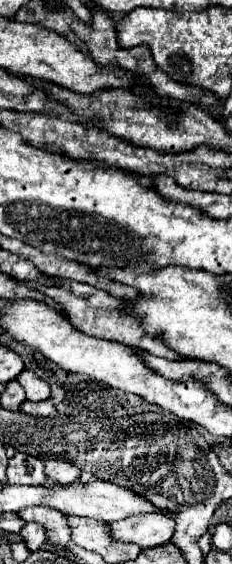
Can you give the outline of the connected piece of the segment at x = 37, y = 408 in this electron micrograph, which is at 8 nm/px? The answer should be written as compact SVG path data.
M45 399L45 401L39 401L39 403L23 401L21 411L29 413L29 415L33 415L33 417L49 417L49 415L57 415L57 411L55 411L51 399Z

